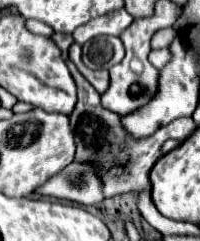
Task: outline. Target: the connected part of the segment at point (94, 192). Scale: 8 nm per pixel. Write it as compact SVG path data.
M81 163L67 165L63 173L51 177L43 187L39 187L37 193L81 205L95 205L103 199L101 181L95 175L93 165L81 165Z

